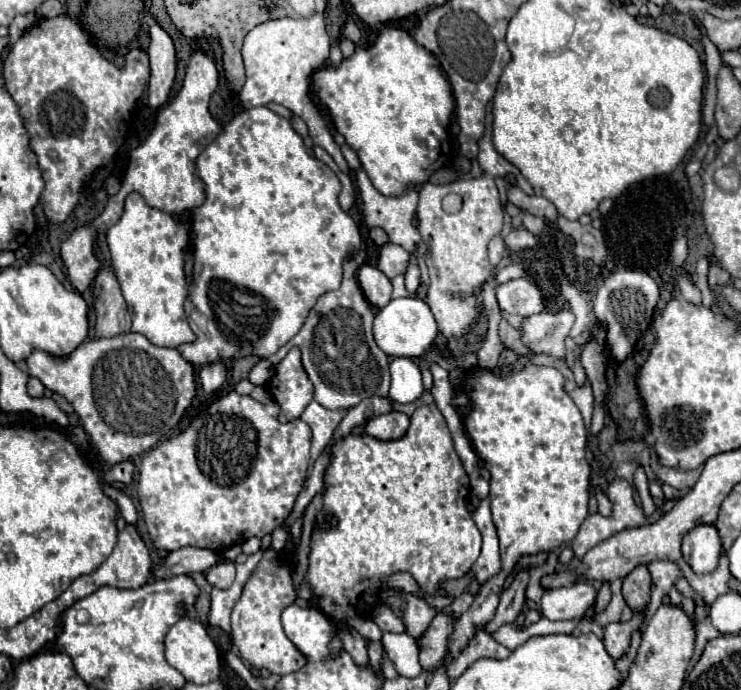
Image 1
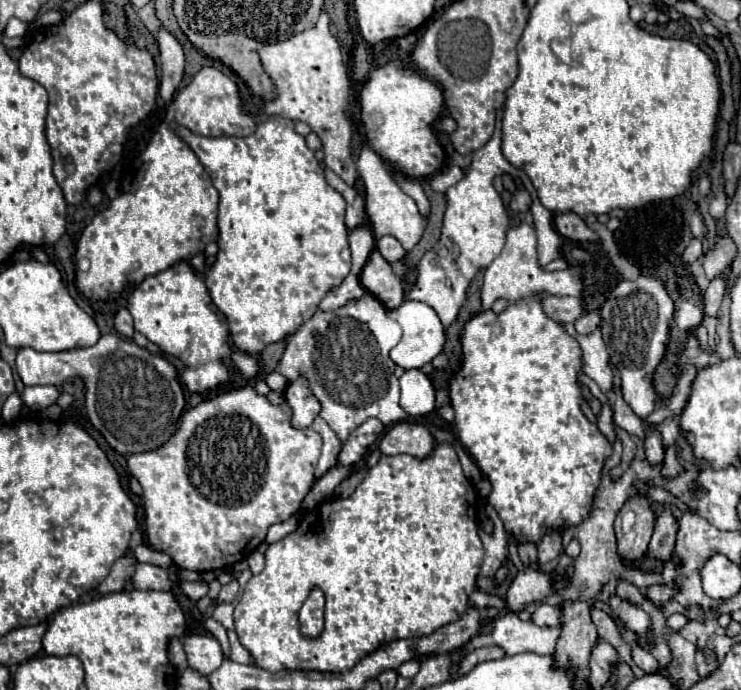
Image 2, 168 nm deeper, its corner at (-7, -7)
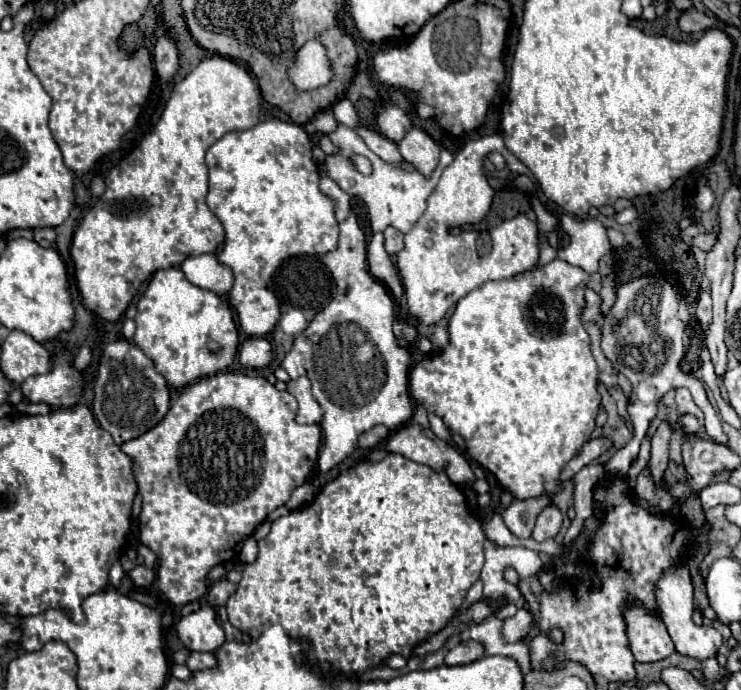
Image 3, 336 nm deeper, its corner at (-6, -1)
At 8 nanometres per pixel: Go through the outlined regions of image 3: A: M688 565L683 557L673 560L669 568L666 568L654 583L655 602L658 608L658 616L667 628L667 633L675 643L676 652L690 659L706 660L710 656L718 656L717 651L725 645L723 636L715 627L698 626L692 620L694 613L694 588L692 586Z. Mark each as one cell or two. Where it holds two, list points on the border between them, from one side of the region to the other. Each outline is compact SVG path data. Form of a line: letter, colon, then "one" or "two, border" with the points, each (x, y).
A: one

